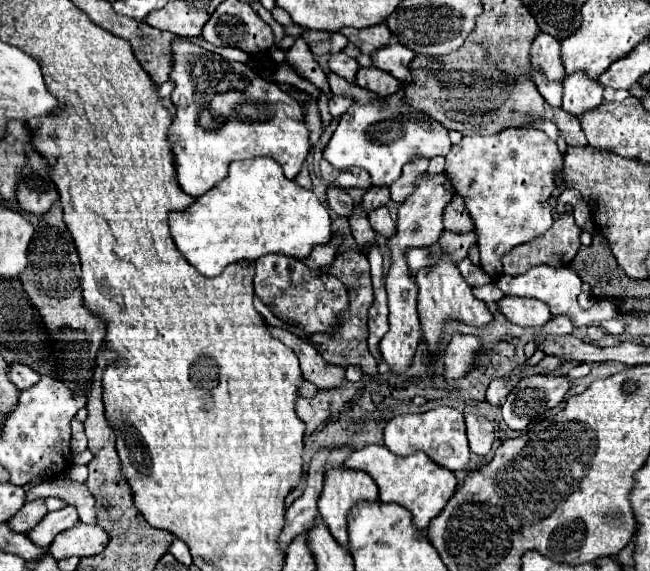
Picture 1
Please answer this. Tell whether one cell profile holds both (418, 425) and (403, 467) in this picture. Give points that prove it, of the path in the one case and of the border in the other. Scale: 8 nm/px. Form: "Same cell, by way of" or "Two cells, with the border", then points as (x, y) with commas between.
Two cells, with the border (383, 443), (391, 452), (404, 457), (416, 454), (417, 452), (424, 452), (435, 464), (447, 468), (447, 470), (458, 475)

